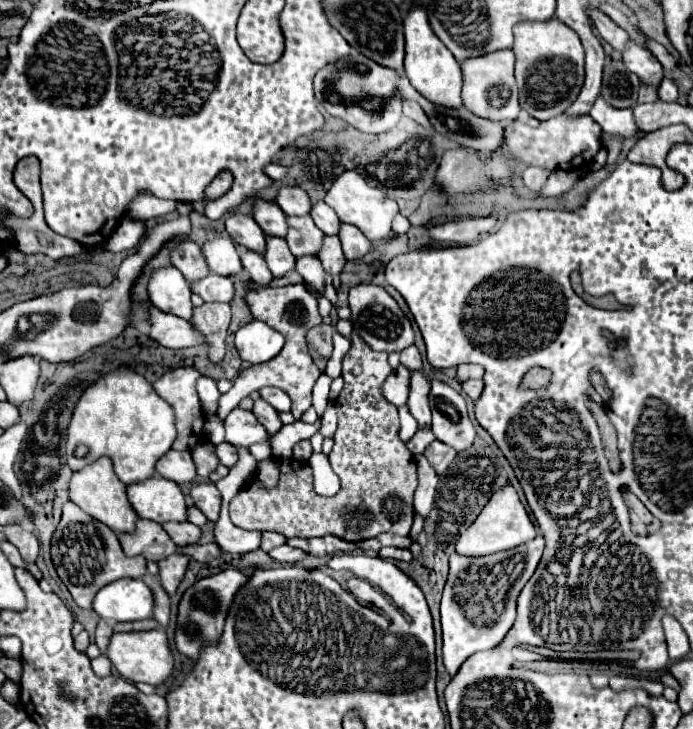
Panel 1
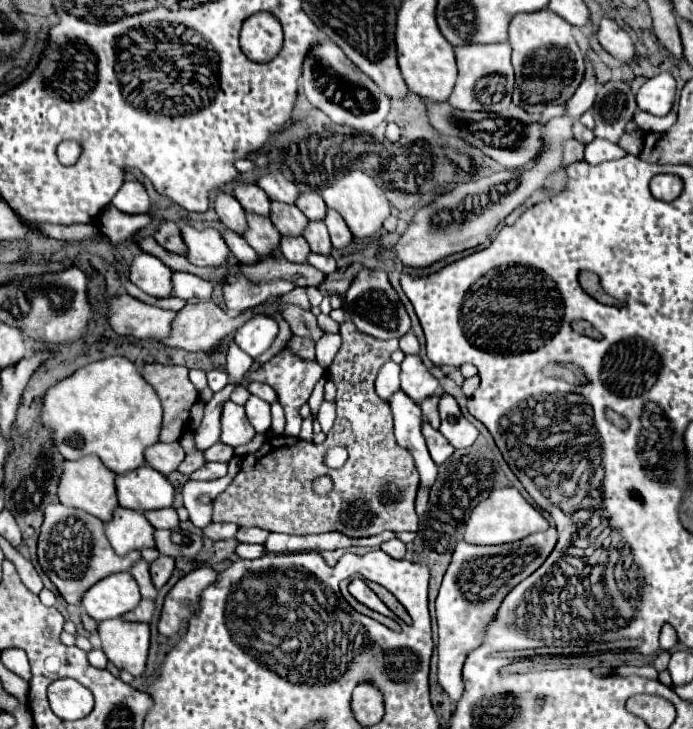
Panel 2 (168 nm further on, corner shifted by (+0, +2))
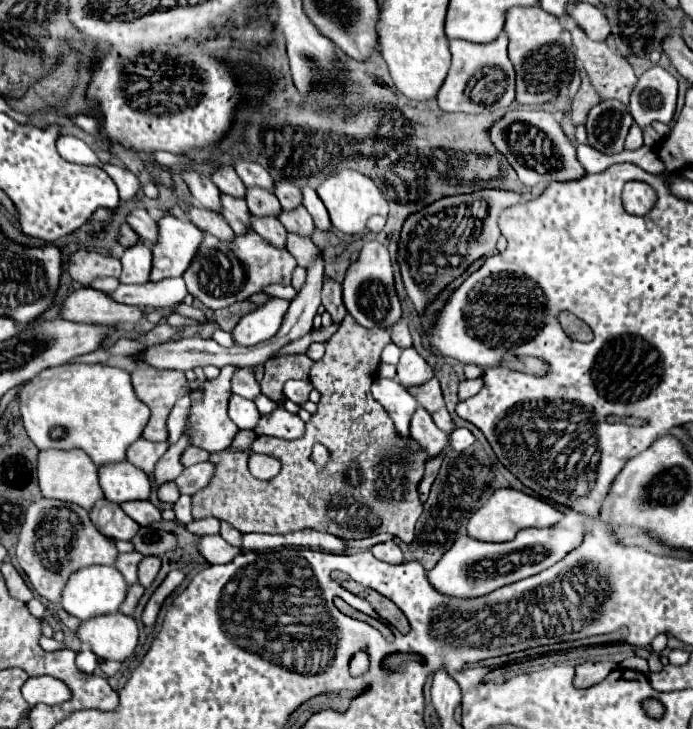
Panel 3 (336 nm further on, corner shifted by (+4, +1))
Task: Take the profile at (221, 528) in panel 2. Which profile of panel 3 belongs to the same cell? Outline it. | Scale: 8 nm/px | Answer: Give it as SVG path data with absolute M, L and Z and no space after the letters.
M203 518L203 520L195 520L195 522L187 524L185 528L197 536L207 536L207 534L219 534L219 526L221 526L219 520Z

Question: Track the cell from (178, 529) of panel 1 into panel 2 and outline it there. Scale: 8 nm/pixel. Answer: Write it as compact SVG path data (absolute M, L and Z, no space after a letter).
M173 507L155 509L155 511L143 511L143 515L155 529L177 529L179 527L179 517L177 517Z

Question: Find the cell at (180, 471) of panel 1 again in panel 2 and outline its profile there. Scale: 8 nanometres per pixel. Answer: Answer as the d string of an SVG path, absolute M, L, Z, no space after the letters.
M179 441L175 443L157 443L145 449L145 461L155 471L169 475L171 471L177 471L179 463L185 459L185 451Z

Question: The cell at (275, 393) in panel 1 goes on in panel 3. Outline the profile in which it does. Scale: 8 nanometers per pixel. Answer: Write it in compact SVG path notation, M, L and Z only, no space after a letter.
M241 368L241 370L237 370L231 382L233 382L233 386L231 386L233 394L239 394L239 396L249 398L249 400L255 400L255 398L261 394L259 382L255 380L251 368Z

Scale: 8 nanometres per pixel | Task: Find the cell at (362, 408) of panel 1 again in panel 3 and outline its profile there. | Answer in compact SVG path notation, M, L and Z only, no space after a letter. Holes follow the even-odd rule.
M349 314L343 318L339 330L325 342L325 356L313 364L309 380L315 390L321 392L319 408L305 424L305 436L299 440L281 440L271 436L257 436L251 450L269 454L281 462L281 470L271 480L257 480L247 466L247 452L215 452L211 462L217 466L211 482L193 496L193 516L199 518L219 518L229 522L239 532L265 532L265 534L289 534L303 528L313 528L319 532L335 534L343 540L369 538L379 532L389 532L403 542L411 542L415 536L415 522L423 512L419 502L417 486L423 478L423 466L427 454L413 440L401 438L395 432L391 418L385 414L383 406L371 398L371 382L375 380L377 366L381 362L383 348L391 342L387 330L367 330L359 326ZM319 442L327 448L333 448L333 462L319 470L311 462L311 448Z

